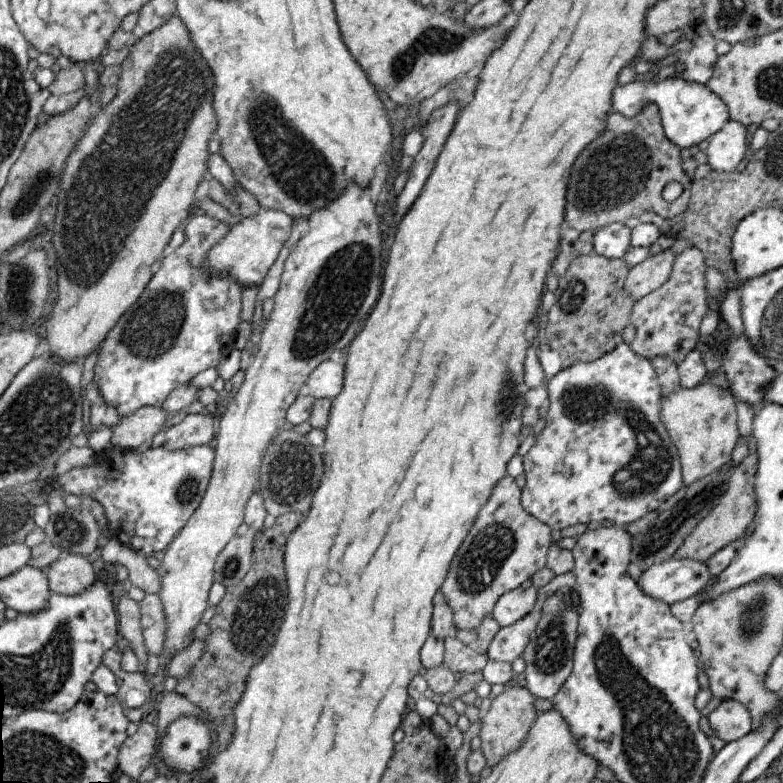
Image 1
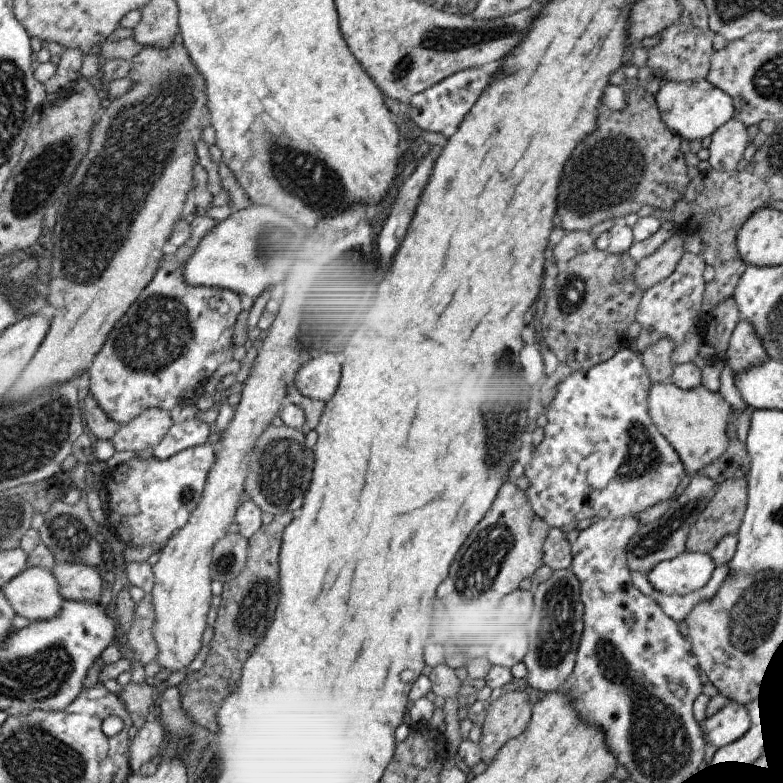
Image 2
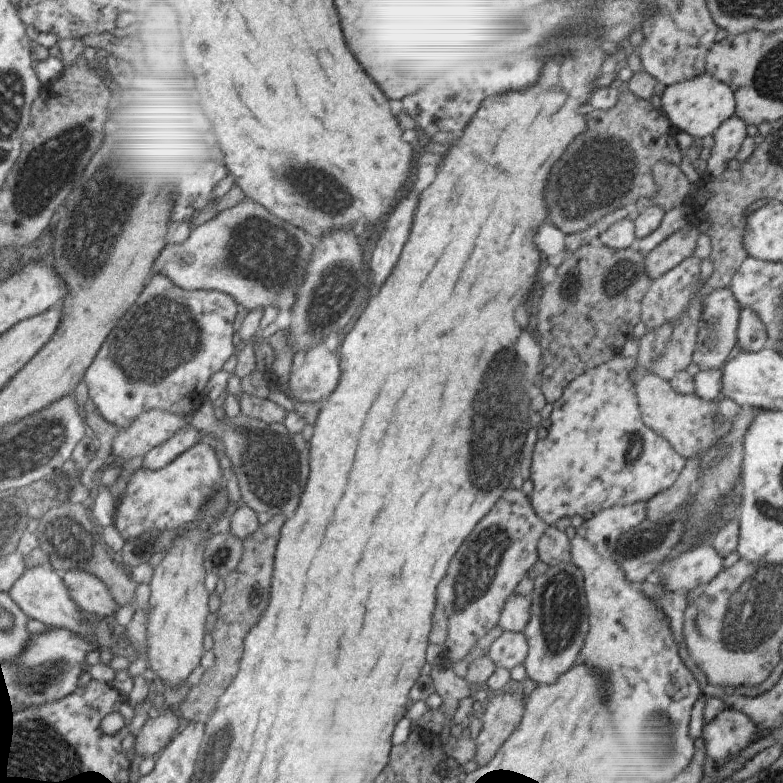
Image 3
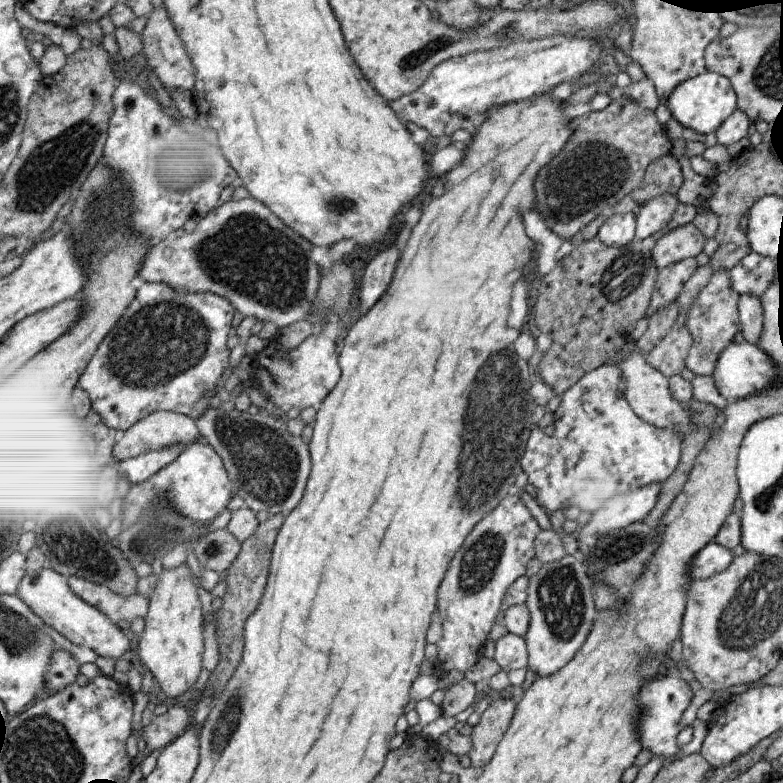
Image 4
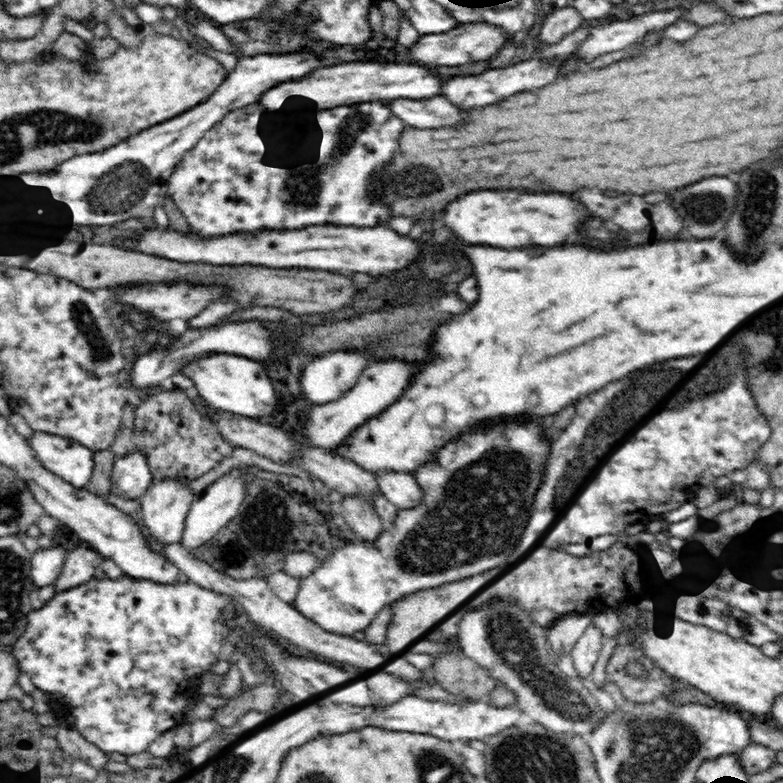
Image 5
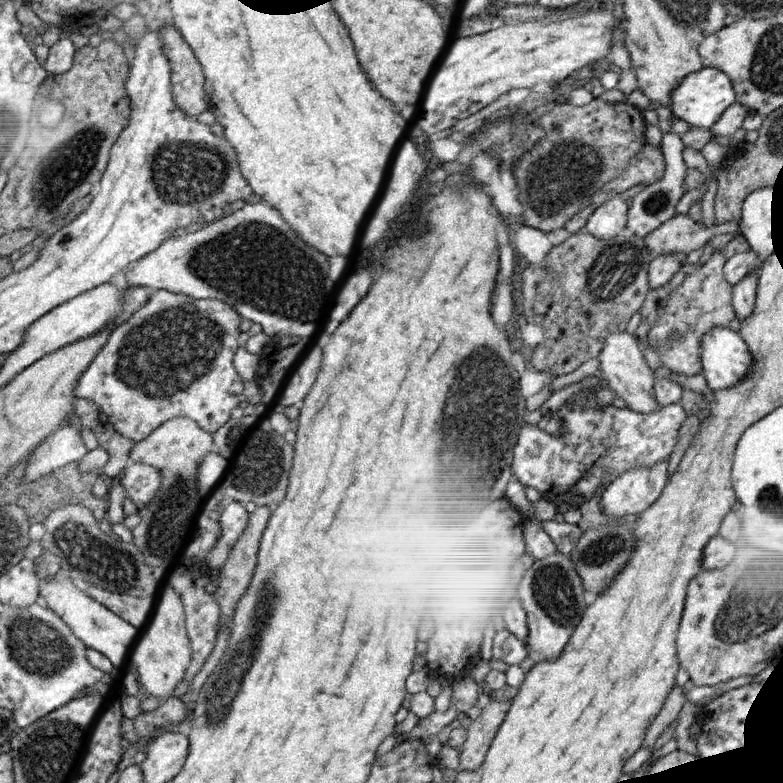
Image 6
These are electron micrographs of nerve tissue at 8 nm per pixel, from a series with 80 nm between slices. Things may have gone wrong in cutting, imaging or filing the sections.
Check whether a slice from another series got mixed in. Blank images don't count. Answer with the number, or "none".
5

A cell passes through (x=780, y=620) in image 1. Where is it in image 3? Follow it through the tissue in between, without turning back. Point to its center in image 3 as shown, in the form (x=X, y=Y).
(x=734, y=626)

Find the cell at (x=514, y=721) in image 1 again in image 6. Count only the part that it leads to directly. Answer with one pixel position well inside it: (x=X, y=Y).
(x=481, y=730)

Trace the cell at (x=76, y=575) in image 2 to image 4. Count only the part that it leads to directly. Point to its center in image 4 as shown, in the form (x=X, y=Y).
(x=116, y=608)

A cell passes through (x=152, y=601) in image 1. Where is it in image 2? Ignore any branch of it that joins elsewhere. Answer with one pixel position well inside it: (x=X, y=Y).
(x=142, y=647)

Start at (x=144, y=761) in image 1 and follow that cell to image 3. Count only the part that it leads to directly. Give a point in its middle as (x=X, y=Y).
(x=155, y=735)

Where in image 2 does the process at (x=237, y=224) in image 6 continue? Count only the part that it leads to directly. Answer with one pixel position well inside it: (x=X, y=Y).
(x=253, y=249)

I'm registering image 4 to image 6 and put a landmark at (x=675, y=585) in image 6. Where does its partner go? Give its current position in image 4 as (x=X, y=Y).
(x=679, y=587)

